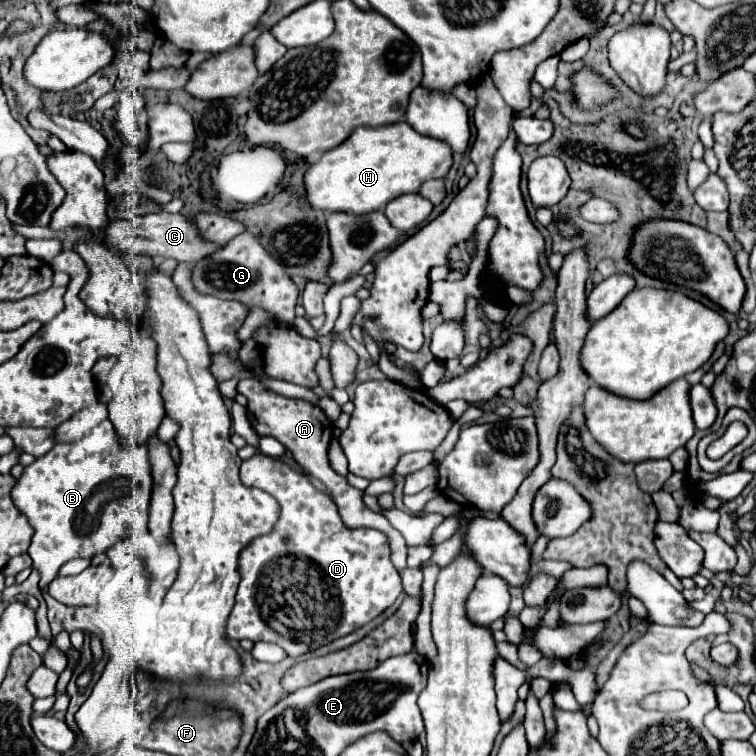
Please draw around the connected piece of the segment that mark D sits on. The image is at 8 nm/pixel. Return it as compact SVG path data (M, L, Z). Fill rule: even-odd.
M256 454L250 460L242 462L240 480L246 486L254 486L272 494L278 500L282 514L272 534L256 538L248 548L240 552L238 562L242 582L238 586L236 604L232 608L232 614L228 616L226 626L226 634L230 640L248 638L252 642L258 640L274 642L282 646L288 656L296 658L358 630L360 626L382 614L390 604L394 604L394 600L402 592L402 582L398 570L390 560L390 544L384 532L374 528L348 530L342 524L336 504L328 496L318 492L312 486L310 478L306 478L304 474L300 474L282 460Z

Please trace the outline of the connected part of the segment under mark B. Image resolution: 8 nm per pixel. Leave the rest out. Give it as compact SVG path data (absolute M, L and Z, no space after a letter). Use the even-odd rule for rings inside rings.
M110 420L74 444L58 444L46 456L24 468L12 490L14 504L24 510L34 532L28 554L40 572L40 586L56 578L60 566L74 558L92 558L128 536L148 532L148 506L152 494L152 470L148 448L124 450L116 442Z

